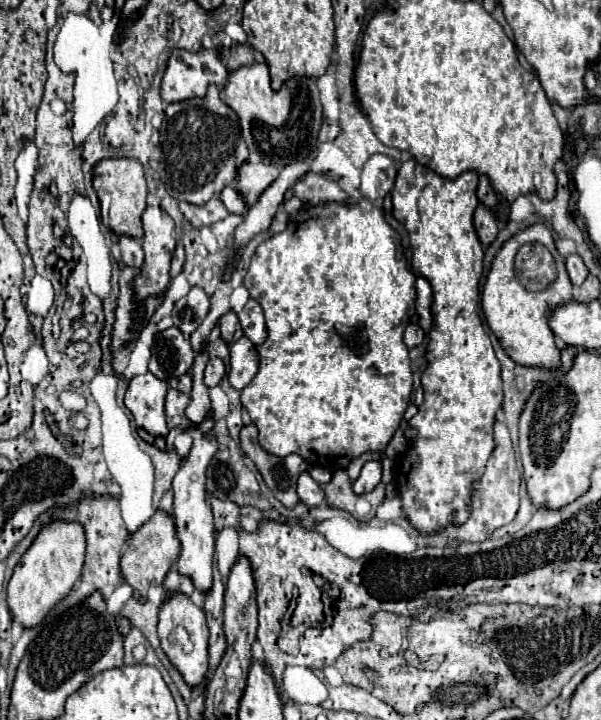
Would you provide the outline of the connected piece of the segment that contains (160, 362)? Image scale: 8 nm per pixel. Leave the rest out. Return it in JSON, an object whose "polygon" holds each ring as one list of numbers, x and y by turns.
{"polygon":[[172,326,154,336,148,370,160,380,170,380,186,374,192,368,192,360,194,350,190,342,176,326]]}

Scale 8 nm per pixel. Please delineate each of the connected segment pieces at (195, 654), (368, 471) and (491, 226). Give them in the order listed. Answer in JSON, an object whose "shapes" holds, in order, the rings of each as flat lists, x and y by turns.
{"shapes":[[[172,594,162,606,158,614,158,636,162,642,162,650,172,662,172,666,182,674,188,686,200,686,206,680,208,672,208,626,204,610,194,606,190,598,182,594]],[[366,462,358,480,354,482,354,492,356,494,366,494,366,492,372,492,376,488,376,484,380,482,382,478,382,466,380,462]],[[478,204,474,212,474,228,476,228,476,236,482,242,482,246,490,246,496,240,498,226,496,226,496,220,490,208,486,208,484,204]]]}

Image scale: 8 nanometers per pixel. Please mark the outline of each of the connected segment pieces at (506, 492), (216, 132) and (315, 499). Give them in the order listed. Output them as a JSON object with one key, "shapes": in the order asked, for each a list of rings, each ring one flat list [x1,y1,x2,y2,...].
{"shapes":[[[502,422,494,424,494,434,496,434,496,448,486,464,486,472,484,476,474,484,474,496,472,496,472,512,470,512,470,520,462,526,448,526,446,532,450,534,450,538,456,540,464,540,464,542,482,542,486,540,496,528,508,524,514,520,516,512,518,512,518,488,520,488,520,472,516,468,516,460,514,460,514,450,510,444,510,434,508,428]],[[216,84,208,86,204,98,168,104,160,128,160,146,166,156,166,190,176,200,206,204,236,180,236,168,248,162,248,148,240,136,236,112,220,100]],[[302,472,298,478,298,496,308,506,320,506,326,498,322,486,318,482,314,482,308,472]]]}

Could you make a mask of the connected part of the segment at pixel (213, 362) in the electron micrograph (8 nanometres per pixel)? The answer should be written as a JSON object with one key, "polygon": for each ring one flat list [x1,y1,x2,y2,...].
{"polygon":[[210,354,210,360,206,364,206,370,204,370,204,384,210,388,210,386,218,386,220,380,224,378,226,374,226,366,224,362,216,356,216,354]]}

